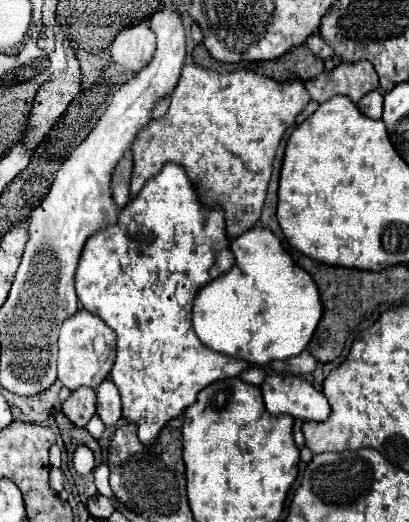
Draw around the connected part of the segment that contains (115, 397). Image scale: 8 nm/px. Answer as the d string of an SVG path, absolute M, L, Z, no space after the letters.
M105 378L97 388L97 414L101 416L105 426L113 426L121 418L119 390L109 378Z

